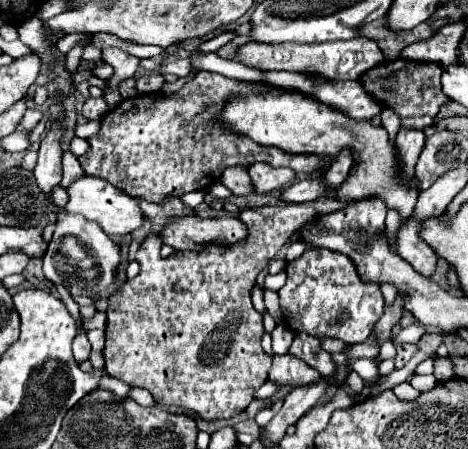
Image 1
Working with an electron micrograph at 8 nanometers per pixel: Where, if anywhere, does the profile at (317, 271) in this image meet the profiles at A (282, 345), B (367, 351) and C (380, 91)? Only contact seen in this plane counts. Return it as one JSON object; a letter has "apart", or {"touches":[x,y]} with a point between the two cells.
{"A":{"touches":[288,326]},"B":{"touches":[360,342]},"C":"apart"}

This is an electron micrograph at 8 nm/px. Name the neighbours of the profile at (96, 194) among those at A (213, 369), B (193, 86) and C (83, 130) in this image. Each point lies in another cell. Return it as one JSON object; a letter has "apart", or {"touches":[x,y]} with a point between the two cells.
{"A":{"touches":[140,207]},"B":{"touches":[112,185]},"C":"apart"}

